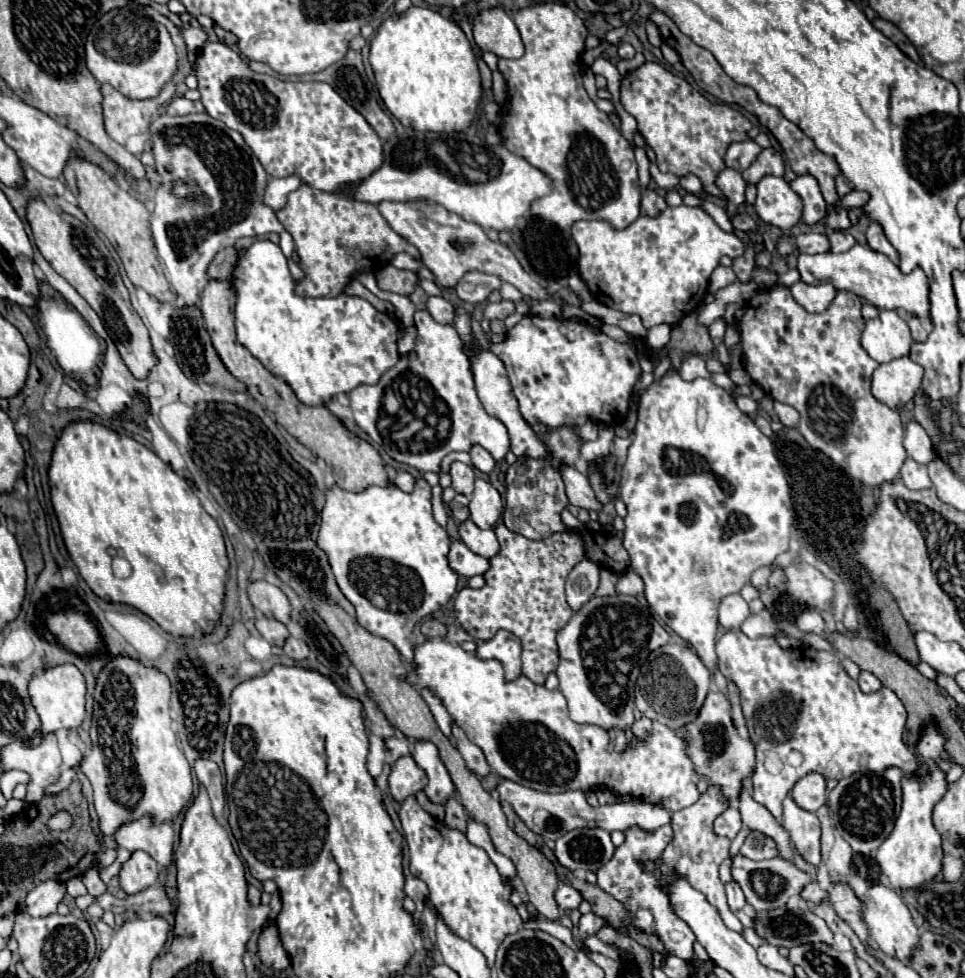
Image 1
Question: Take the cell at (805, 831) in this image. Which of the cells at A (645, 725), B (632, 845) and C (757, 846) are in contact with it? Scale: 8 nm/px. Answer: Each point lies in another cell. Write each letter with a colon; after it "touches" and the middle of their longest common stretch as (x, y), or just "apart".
A: apart
B: apart
C: apart

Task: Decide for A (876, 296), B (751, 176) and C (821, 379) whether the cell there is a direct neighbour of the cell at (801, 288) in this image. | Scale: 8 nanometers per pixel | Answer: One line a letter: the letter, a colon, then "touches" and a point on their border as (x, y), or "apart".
A: touches (818, 284)
B: apart
C: touches (805, 308)

